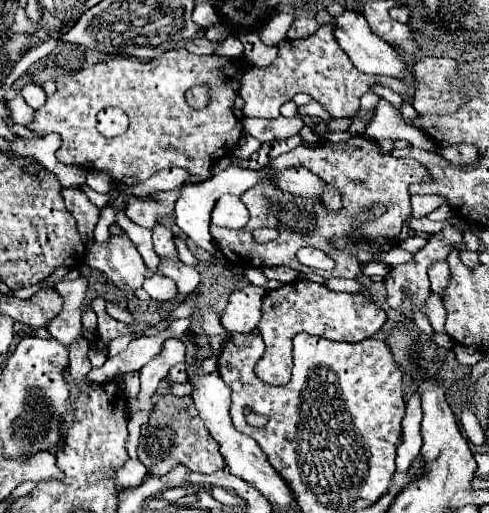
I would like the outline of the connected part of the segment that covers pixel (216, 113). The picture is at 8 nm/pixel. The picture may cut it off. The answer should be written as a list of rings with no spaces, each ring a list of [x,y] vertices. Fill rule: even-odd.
[[[185,47],[171,49],[163,53],[163,57],[155,57],[151,61],[141,61],[133,57],[117,55],[109,61],[101,61],[97,65],[79,69],[71,75],[59,75],[55,79],[57,91],[47,95],[47,101],[35,109],[33,123],[27,127],[37,133],[59,133],[63,143],[57,149],[57,159],[65,165],[81,165],[87,171],[105,171],[113,177],[119,187],[131,187],[149,179],[153,173],[167,169],[167,167],[185,167],[191,177],[187,183],[205,181],[211,175],[211,165],[221,157],[231,155],[237,149],[239,137],[243,133],[241,121],[231,113],[233,101],[239,93],[239,81],[245,75],[239,59],[217,57],[217,55],[193,55]],[[195,85],[209,87],[209,103],[205,109],[191,109],[185,101],[185,93]],[[103,105],[119,107],[129,117],[129,129],[119,137],[103,137],[97,131],[95,115],[103,109]]]

